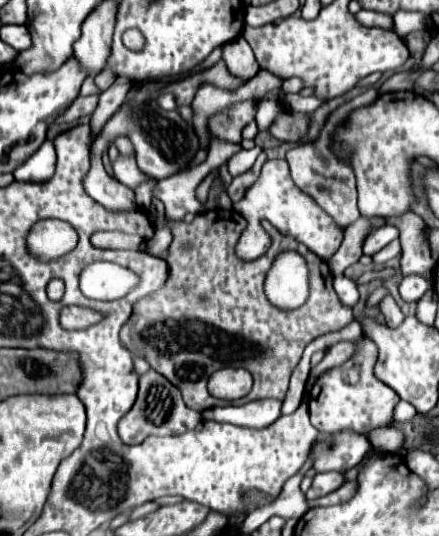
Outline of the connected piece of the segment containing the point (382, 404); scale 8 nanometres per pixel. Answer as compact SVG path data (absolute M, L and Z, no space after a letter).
M362 338L362 340L364 344L358 356L350 360L352 364L326 372L316 380L310 392L310 420L314 428L318 428L320 432L336 434L336 432L352 430L352 432L366 434L372 428L392 422L392 410L400 398L390 386L386 386L374 376L374 362L378 356L376 344L368 338Z

